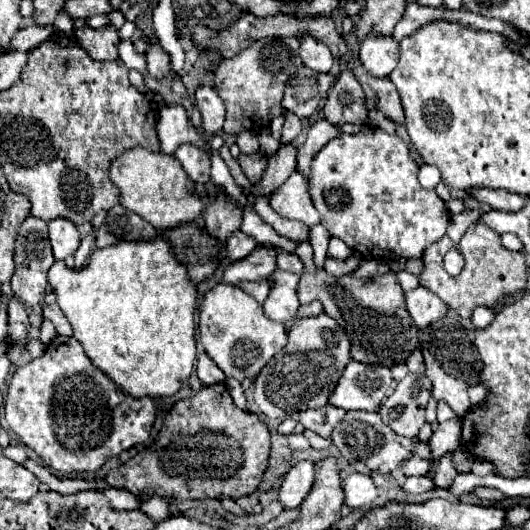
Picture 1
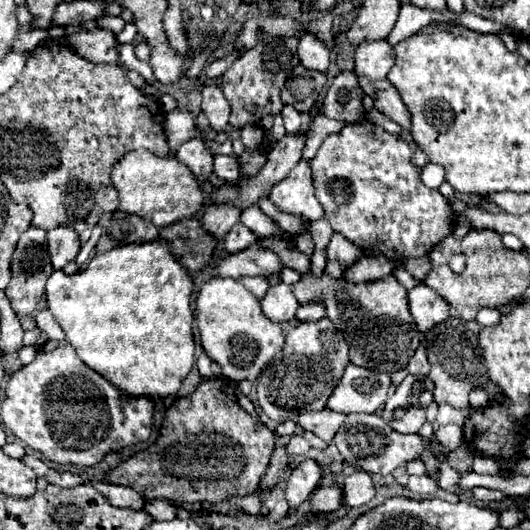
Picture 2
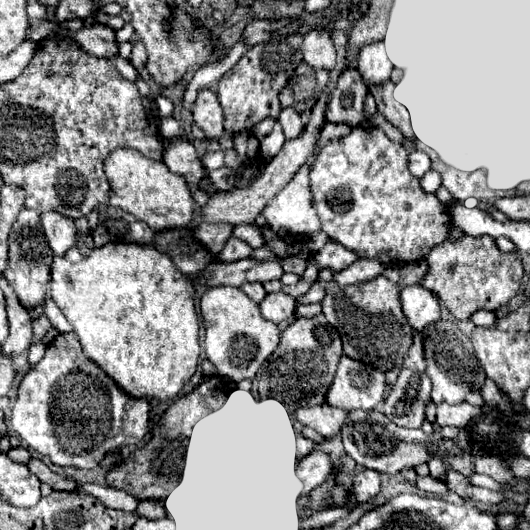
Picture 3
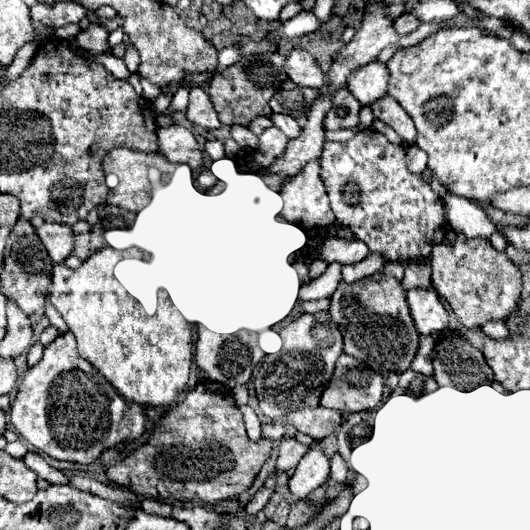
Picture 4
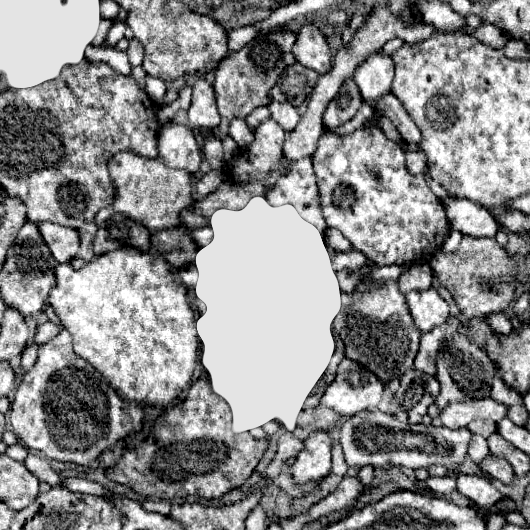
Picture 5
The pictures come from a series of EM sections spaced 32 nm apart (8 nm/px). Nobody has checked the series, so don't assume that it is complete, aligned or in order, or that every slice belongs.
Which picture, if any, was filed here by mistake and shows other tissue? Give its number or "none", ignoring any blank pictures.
none

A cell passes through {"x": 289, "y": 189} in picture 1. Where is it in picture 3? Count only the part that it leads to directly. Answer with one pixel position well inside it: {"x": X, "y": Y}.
{"x": 290, "y": 210}

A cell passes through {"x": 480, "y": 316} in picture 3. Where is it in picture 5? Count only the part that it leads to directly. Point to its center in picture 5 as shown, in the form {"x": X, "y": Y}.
{"x": 500, "y": 323}

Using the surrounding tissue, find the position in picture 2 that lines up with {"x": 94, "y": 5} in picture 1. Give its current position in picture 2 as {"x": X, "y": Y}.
{"x": 91, "y": 10}

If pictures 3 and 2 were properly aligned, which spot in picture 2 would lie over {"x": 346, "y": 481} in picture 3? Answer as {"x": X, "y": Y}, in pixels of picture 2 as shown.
{"x": 338, "y": 482}

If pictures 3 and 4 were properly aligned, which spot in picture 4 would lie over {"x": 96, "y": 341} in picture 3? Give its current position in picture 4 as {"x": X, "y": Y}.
{"x": 93, "y": 343}

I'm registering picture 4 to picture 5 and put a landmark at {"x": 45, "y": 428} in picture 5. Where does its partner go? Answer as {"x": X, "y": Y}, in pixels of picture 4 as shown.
{"x": 46, "y": 426}

